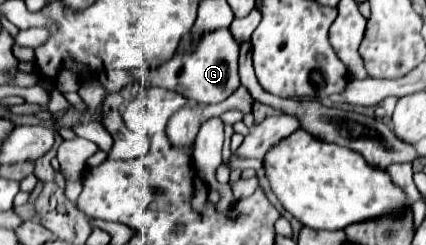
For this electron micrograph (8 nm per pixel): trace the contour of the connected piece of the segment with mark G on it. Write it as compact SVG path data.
M228 28L204 34L200 40L194 42L194 48L188 48L186 54L176 54L160 70L150 72L150 76L146 74L144 80L148 82L148 86L160 86L178 92L186 100L196 104L218 104L226 100L240 86L238 44Z

